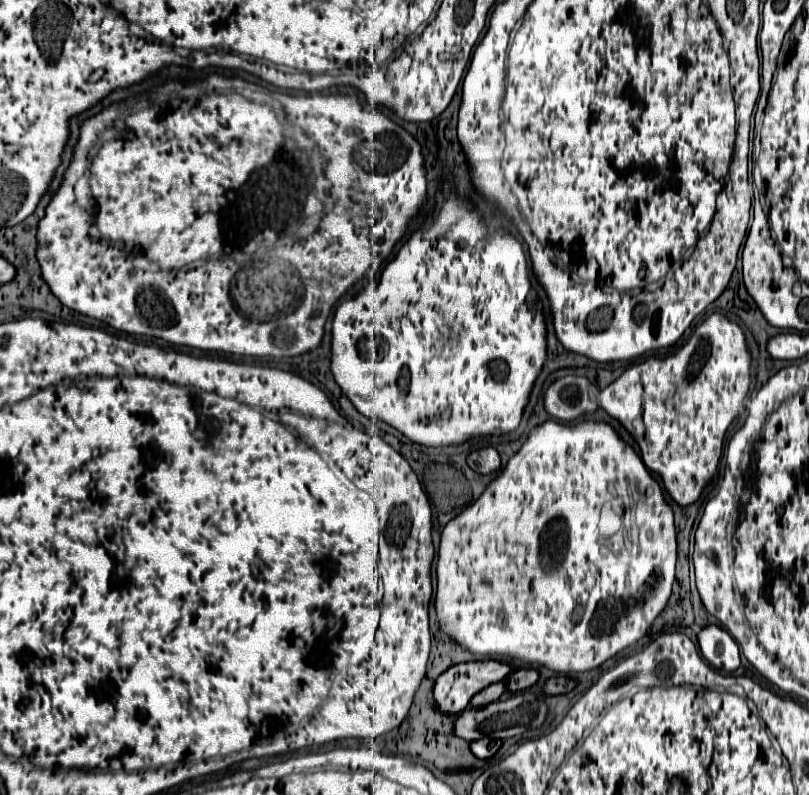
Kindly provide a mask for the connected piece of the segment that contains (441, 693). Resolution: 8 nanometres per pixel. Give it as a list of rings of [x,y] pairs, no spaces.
[[[497,660],[455,664],[435,680],[433,700],[445,714],[459,714],[467,708],[473,694],[489,684],[505,680],[511,670],[509,664]]]

